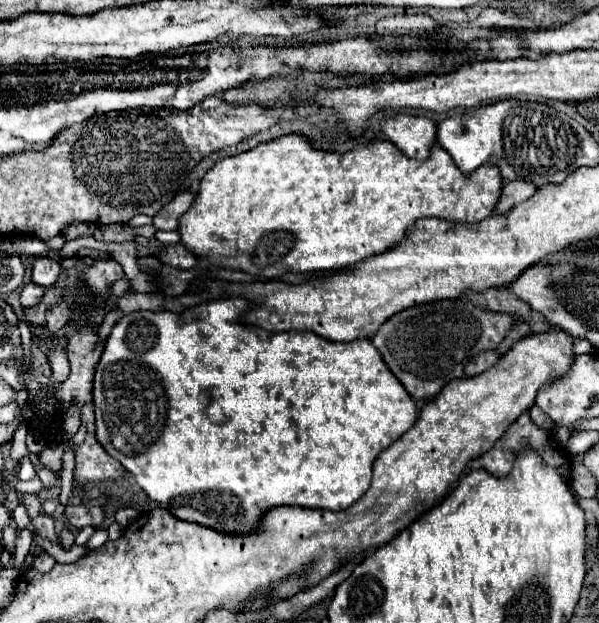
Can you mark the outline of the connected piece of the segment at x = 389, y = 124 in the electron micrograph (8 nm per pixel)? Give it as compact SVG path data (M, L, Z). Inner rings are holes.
M395 115L381 121L381 129L391 143L395 143L407 157L427 159L435 143L435 125L421 115Z

